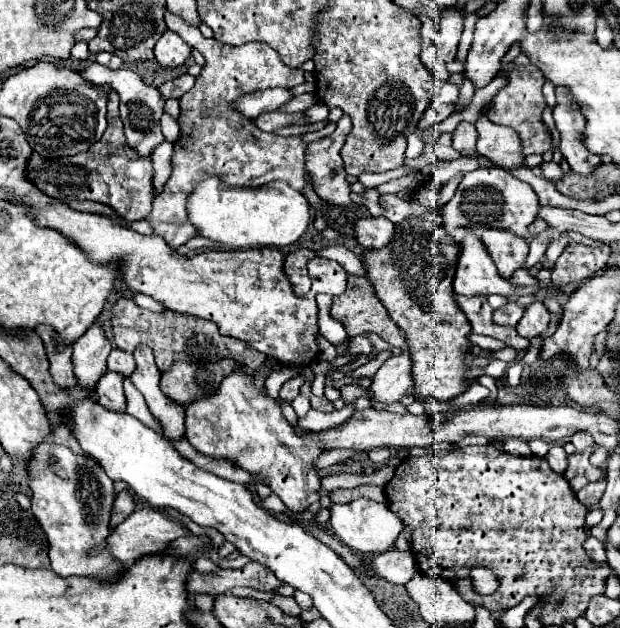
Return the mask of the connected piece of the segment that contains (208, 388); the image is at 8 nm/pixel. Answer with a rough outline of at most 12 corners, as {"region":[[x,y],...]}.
{"region":[[178,361],[160,387],[180,403],[214,395],[238,363]]}

